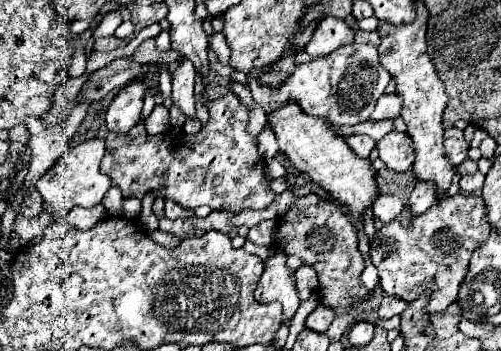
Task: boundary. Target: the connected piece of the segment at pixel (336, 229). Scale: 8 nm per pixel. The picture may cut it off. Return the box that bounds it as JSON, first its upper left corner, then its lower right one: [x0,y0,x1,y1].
[274,194,368,314]

